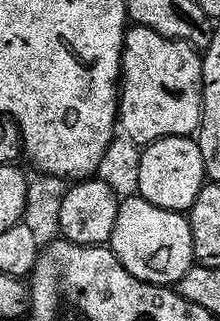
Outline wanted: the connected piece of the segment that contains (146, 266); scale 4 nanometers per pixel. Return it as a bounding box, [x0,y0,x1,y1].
[110,195,194,286]

